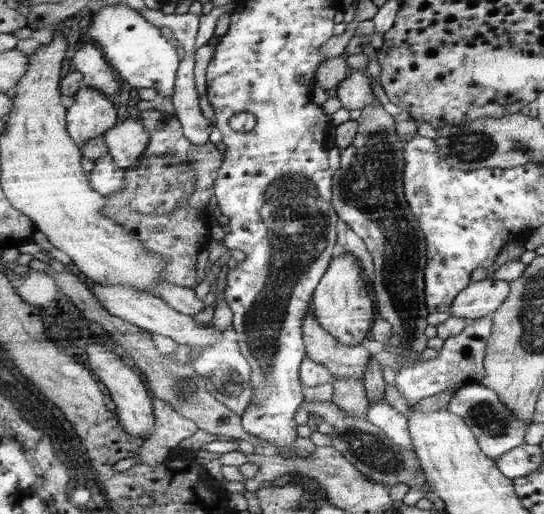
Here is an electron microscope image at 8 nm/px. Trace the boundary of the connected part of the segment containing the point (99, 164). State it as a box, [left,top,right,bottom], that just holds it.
[89,155,127,196]

